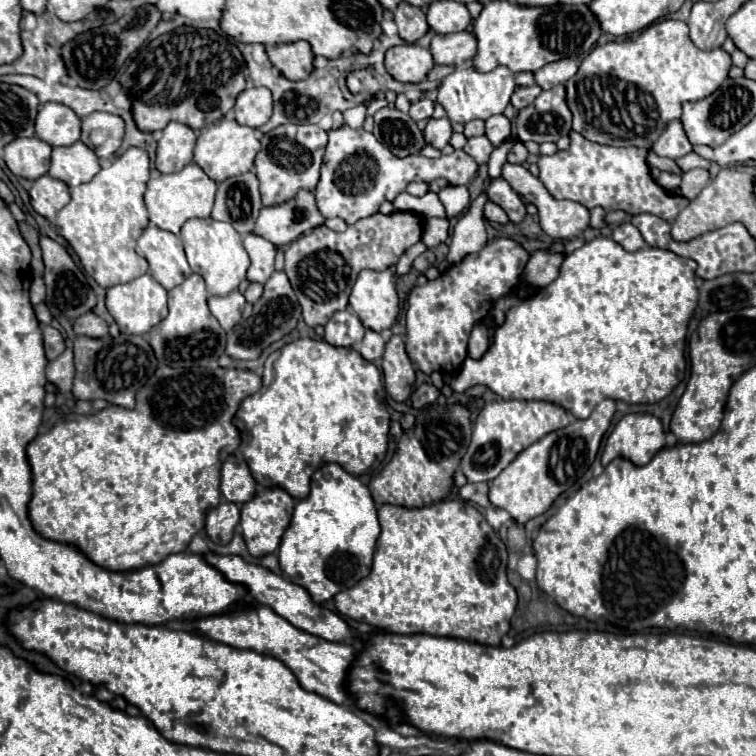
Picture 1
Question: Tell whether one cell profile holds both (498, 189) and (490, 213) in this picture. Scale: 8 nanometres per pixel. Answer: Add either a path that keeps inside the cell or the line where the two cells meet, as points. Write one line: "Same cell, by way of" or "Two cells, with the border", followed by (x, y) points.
Two cells, with the border (488, 199), (501, 206), (507, 213), (510, 221)

